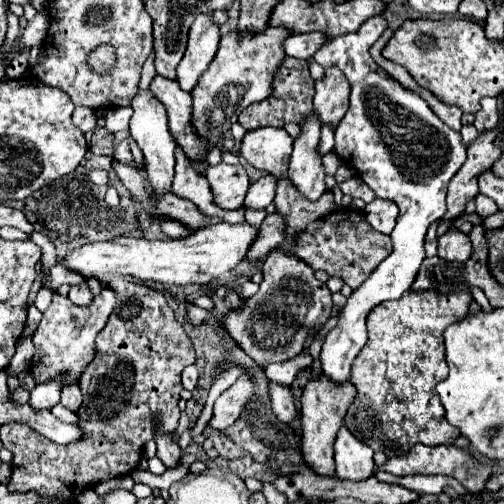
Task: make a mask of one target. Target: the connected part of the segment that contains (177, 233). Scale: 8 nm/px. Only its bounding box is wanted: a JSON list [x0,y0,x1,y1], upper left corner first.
[158,218,188,238]

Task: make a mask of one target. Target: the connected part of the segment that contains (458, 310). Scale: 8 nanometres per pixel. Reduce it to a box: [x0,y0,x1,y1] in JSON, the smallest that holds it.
[344,290,472,456]

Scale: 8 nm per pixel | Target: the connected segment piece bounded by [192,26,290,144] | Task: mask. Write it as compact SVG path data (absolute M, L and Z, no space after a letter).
M266 28L262 32L240 32L234 30L224 34L220 40L220 48L208 66L208 70L200 76L192 98L192 122L196 130L208 128L208 136L204 140L218 144L218 136L222 128L230 128L232 122L238 120L238 114L250 106L252 102L262 102L272 94L272 80L278 66L284 60L284 40L290 36L288 28Z

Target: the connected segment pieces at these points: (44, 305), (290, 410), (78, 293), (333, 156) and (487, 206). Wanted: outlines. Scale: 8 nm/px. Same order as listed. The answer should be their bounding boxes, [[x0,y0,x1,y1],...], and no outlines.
[[34,286,54,313],[268,380,296,422],[68,284,92,306],[322,151,343,176],[476,196,496,220]]

